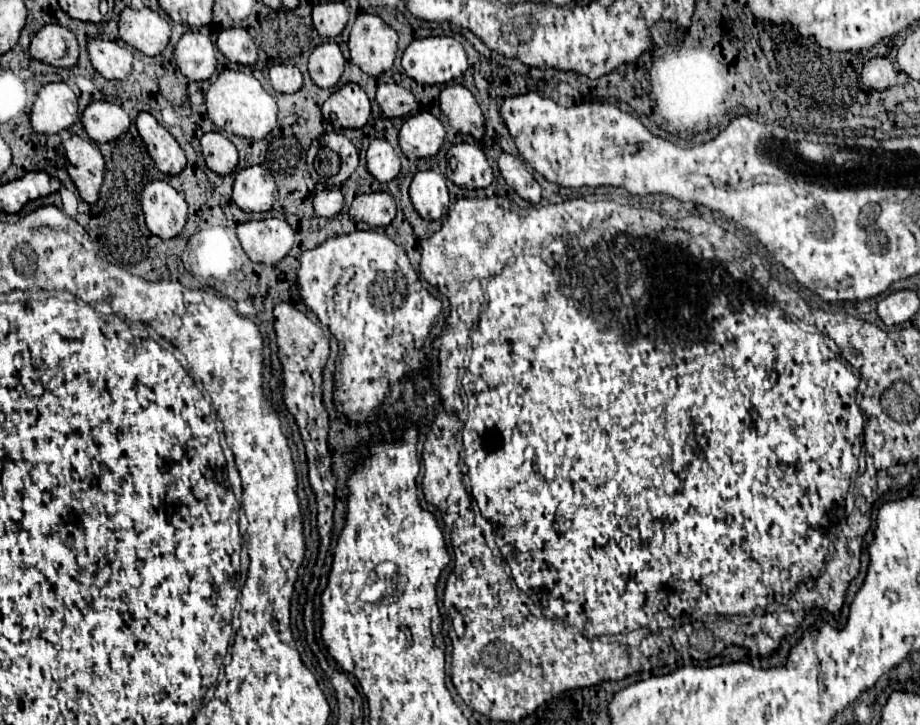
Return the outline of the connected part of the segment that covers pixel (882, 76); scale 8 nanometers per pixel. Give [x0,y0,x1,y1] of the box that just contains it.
[861,58,897,92]

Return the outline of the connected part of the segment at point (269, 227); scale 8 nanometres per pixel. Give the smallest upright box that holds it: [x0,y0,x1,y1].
[237,218,295,266]

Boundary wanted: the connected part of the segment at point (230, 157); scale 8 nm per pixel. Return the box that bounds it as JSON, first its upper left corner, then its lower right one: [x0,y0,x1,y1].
[201,132,239,176]

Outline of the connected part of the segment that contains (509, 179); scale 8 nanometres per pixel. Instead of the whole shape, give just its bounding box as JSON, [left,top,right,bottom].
[499,154,541,204]

